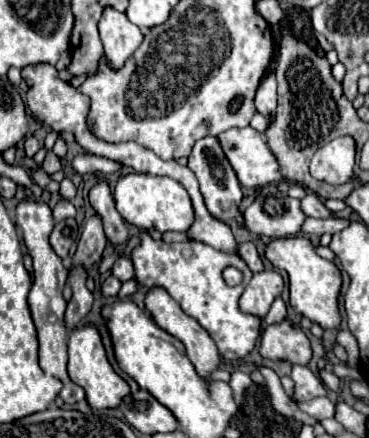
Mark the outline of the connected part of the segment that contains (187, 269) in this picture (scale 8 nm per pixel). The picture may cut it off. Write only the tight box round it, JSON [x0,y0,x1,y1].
[131,230,261,360]

